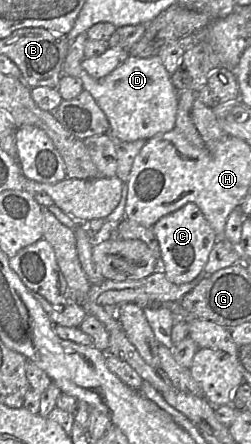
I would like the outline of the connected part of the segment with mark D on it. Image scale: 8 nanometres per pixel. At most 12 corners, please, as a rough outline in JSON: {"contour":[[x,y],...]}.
{"contour":[[158,55],[79,78],[122,141],[175,127],[179,91]]}

